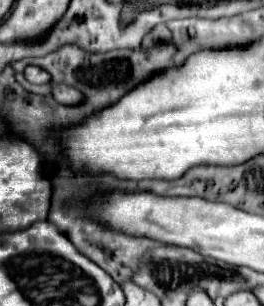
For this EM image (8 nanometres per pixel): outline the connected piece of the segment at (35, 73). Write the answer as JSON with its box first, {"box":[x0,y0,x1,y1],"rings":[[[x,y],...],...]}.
{"box":[25,67,51,85],"rings":[[[27,67],[27,69],[25,69],[25,79],[27,79],[29,83],[43,85],[43,83],[49,83],[49,81],[51,81],[51,75],[47,75],[47,71],[43,71],[41,67]]]}

